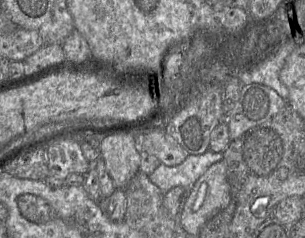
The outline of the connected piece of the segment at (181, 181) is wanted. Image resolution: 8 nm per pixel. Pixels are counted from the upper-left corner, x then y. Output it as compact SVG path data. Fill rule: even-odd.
M210 150L200 155L188 155L179 165L169 167L160 164L153 173L148 175L164 195L170 189L181 186L191 191L196 181L214 163L223 159L223 153Z

